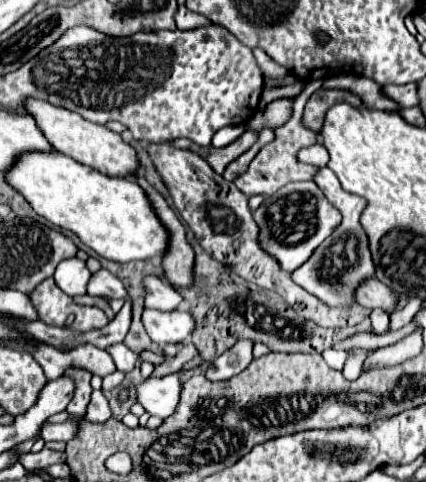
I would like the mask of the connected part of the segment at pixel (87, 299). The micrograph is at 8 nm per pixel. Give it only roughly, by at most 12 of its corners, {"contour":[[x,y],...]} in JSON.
{"contour":[[78,296],[76,304],[97,306],[105,312],[110,320],[114,312],[106,301],[100,297]]}

